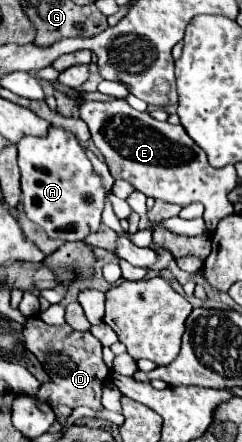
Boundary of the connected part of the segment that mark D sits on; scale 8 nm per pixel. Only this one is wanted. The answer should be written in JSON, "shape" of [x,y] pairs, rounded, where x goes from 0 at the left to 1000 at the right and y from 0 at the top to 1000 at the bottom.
{"shape":[[[120,715],[95,738],[103,783],[120,796],[153,805],[178,824],[186,842],[211,851],[202,869],[178,869],[153,887],[153,900],[194,910],[211,923],[269,914],[285,923],[360,919],[384,928],[417,928],[417,878],[434,860],[450,860],[450,833],[417,810],[417,774],[368,751],[318,751],[285,733],[202,738],[161,715]]]}

